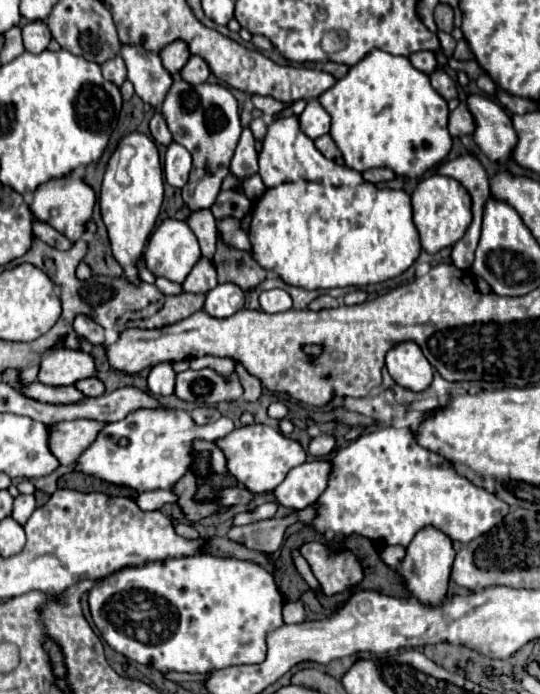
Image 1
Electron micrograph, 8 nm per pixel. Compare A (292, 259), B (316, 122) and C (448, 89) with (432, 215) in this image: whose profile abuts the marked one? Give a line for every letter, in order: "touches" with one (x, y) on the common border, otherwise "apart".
A: touches (413, 221)
B: apart
C: apart

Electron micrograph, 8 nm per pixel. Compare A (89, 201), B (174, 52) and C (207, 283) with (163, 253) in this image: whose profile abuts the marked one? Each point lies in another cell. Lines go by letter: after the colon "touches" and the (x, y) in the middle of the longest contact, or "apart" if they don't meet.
A: apart
B: apart
C: touches (191, 268)

